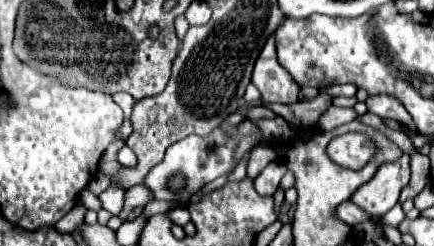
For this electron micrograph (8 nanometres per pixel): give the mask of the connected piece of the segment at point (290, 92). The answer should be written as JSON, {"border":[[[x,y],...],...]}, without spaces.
{"border":[[[271,35],[255,63],[251,83],[261,91],[263,103],[295,103],[299,87],[293,77],[277,63],[275,37]]]}

